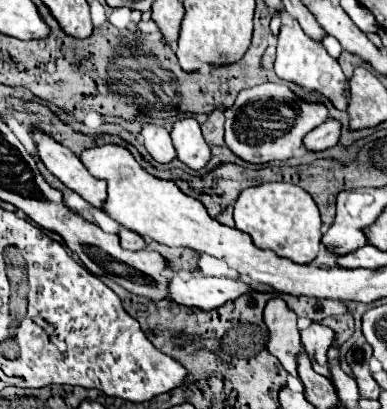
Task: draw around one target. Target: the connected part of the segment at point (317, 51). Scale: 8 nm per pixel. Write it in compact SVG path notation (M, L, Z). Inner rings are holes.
M294 21L290 27L282 27L280 35L278 35L278 45L276 45L276 65L274 71L280 79L284 81L294 81L298 85L302 85L308 91L320 91L322 95L326 95L338 109L346 109L348 105L348 97L346 97L346 77L342 67L338 65L336 59L332 59L322 43L316 43L314 39L308 39L308 35L304 35L304 31L298 27L298 23Z

